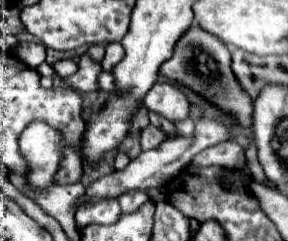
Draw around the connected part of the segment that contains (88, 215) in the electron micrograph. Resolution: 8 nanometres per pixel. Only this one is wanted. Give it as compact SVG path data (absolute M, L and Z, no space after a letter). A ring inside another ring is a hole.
M102 199L102 201L88 201L80 205L76 211L76 225L84 223L112 223L120 215L120 205L118 199Z

